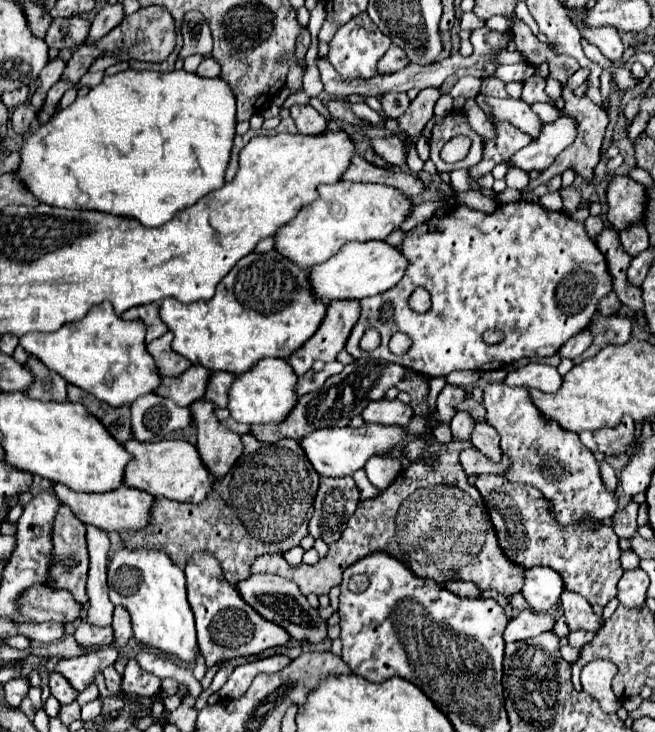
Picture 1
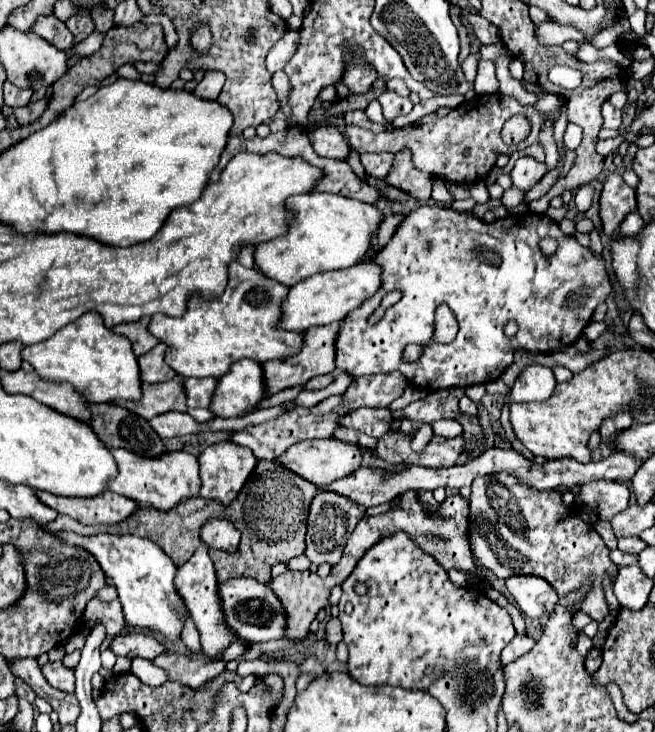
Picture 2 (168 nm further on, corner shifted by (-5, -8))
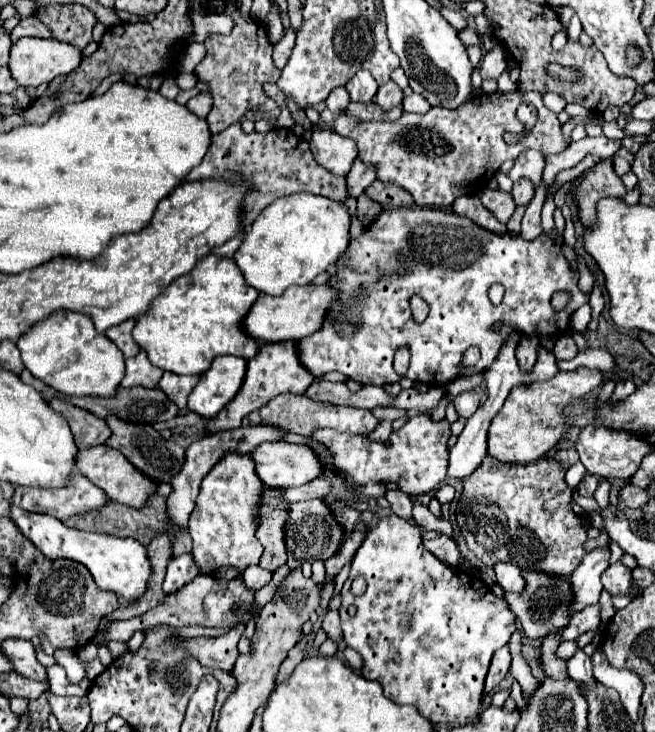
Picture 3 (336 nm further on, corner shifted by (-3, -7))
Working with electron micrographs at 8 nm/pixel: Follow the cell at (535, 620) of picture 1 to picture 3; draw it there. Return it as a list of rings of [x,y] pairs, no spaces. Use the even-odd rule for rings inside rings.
[[[503,647],[499,651],[495,651],[493,659],[491,659],[491,667],[489,667],[489,673],[487,673],[487,679],[485,679],[485,695],[489,691],[493,691],[507,675],[509,671],[509,665],[511,665],[511,653],[509,653],[509,647]]]

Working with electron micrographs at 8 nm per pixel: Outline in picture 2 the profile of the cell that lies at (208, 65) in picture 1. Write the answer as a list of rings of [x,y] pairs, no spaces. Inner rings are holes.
[[[205,72],[203,80],[197,84],[193,94],[199,98],[205,98],[205,100],[217,100],[217,96],[223,88],[223,82],[225,82],[223,72]]]

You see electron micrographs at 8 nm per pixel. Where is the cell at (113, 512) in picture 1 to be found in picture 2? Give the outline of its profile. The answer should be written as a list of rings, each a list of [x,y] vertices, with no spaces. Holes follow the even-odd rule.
[[[111,490],[95,498],[67,498],[53,496],[49,492],[37,492],[37,498],[59,514],[67,514],[81,524],[119,524],[137,512],[139,506],[135,500]]]

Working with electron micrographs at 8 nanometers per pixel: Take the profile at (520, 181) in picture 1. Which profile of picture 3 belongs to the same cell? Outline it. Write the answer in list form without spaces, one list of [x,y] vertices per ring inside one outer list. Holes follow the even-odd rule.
[[[485,189],[481,191],[479,199],[483,201],[483,205],[497,217],[497,221],[501,221],[503,225],[511,219],[513,211],[515,211],[515,203],[511,199],[509,193],[503,193],[503,191],[491,191],[491,189]]]

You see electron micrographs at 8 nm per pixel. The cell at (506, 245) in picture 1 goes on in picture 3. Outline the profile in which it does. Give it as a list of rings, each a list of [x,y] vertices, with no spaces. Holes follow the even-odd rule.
[[[383,209],[361,237],[351,237],[347,251],[335,265],[337,271],[331,277],[331,287],[339,291],[339,303],[327,311],[327,319],[323,319],[323,327],[319,331],[297,341],[299,361],[317,379],[329,371],[339,371],[347,379],[361,385],[381,387],[395,383],[401,375],[393,371],[393,355],[401,345],[409,345],[411,365],[405,377],[431,387],[443,385],[455,379],[455,375],[485,371],[497,359],[497,353],[505,345],[511,331],[539,337],[551,335],[557,339],[557,335],[567,331],[571,315],[589,301],[589,295],[581,293],[577,287],[577,271],[569,269],[565,257],[561,255],[561,247],[553,245],[549,235],[543,233],[535,241],[525,241],[521,237],[511,239],[507,233],[495,235],[449,209]],[[493,283],[501,283],[505,287],[505,297],[499,305],[493,305],[487,297],[487,289]],[[557,291],[567,291],[571,295],[567,307],[561,311],[551,307],[551,297]],[[413,295],[423,297],[429,305],[429,315],[421,325],[413,321],[409,311],[409,299]],[[495,323],[501,325],[501,331],[491,329]],[[471,345],[479,347],[481,359],[477,365],[465,367],[463,353]]]

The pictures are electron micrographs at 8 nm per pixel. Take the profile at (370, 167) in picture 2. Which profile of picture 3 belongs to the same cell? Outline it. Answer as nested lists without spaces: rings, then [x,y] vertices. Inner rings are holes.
[[[357,159],[355,165],[353,165],[353,169],[347,175],[347,197],[357,199],[373,181],[375,181],[375,171],[371,167],[363,165]]]

